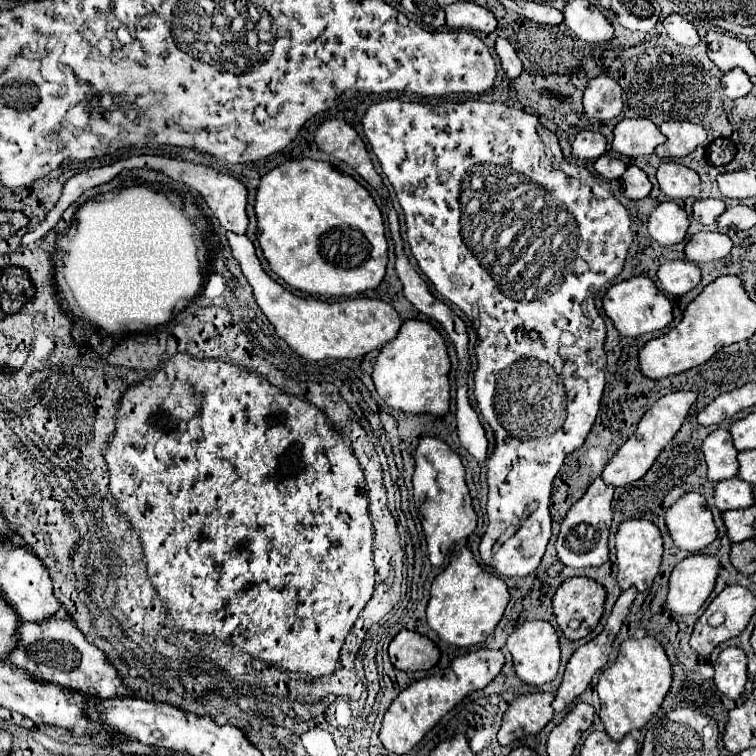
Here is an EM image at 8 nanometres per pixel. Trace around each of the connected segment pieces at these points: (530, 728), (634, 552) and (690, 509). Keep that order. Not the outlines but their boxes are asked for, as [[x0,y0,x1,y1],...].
[[497,692,555,744],[615,520,663,592],[665,492,717,552]]

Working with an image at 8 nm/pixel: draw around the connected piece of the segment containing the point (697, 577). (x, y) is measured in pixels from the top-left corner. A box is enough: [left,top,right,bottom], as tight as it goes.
[669,554,719,614]

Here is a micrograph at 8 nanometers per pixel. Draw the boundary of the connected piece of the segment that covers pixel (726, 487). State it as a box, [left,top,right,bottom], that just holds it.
[715,476,755,512]

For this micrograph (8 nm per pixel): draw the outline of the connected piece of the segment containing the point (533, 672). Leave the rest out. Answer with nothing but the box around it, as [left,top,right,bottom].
[507,620,559,686]

